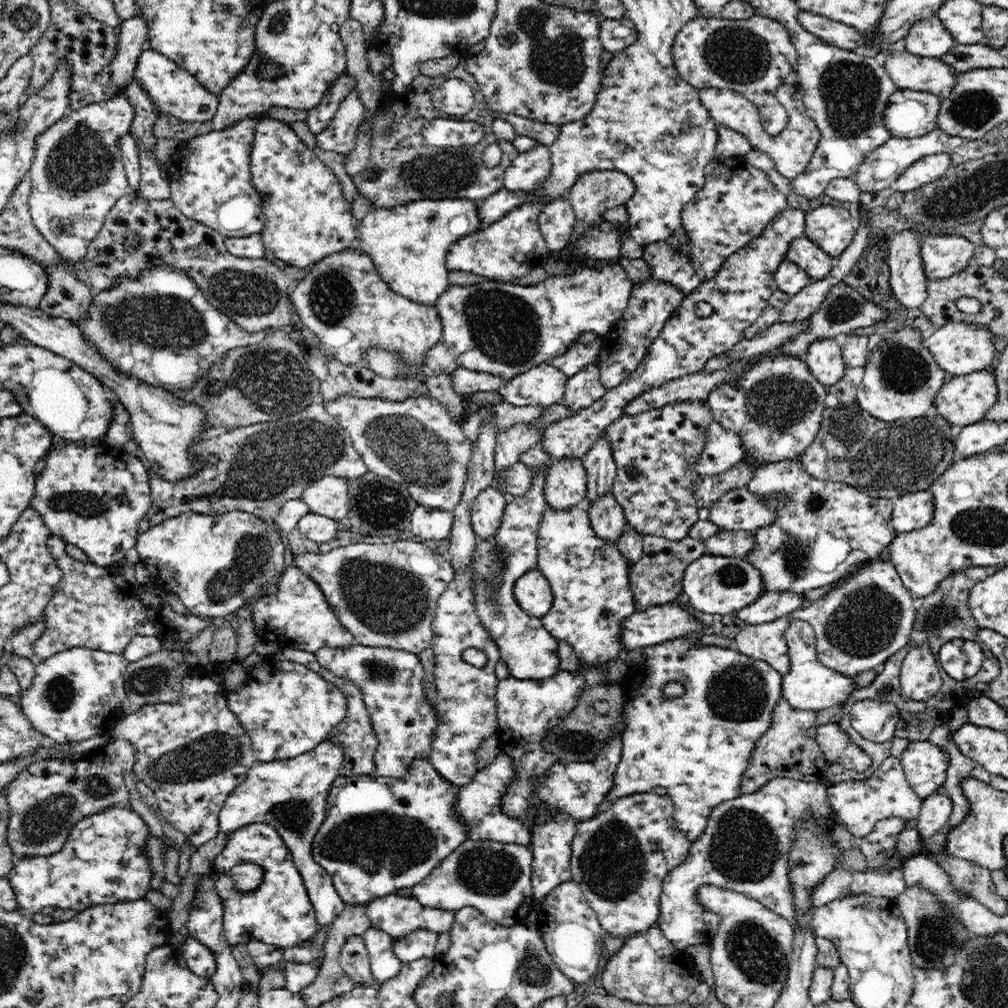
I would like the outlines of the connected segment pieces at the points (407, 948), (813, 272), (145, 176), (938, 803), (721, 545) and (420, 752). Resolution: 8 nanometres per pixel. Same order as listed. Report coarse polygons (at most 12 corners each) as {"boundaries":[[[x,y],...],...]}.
{"boundaries":[[[418,928],[393,939],[403,963],[432,959],[439,932]],[[801,237],[792,242],[787,259],[811,277],[828,276],[834,258]],[[139,149],[138,194],[150,201],[171,199],[156,161]],[[944,792],[924,799],[918,836],[925,839],[948,822],[952,798]],[[722,530],[705,538],[706,555],[746,558],[753,531]],[[324,647],[323,668],[363,694],[373,775],[406,778],[438,724],[418,655]]]}

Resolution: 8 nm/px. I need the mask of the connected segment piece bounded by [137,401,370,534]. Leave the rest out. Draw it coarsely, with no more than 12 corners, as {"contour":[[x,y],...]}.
{"contour":[[321,401],[194,445],[176,484],[148,466],[139,534],[188,511],[272,522],[332,475],[370,475]]}

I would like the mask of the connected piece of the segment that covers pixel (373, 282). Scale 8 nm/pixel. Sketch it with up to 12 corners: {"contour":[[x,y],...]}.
{"contour":[[367,252],[311,265],[289,293],[342,363],[396,353],[418,374],[443,337]]}

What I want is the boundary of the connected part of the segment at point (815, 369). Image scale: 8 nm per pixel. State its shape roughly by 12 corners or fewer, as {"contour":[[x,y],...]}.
{"contour":[[823,338],[804,362],[827,388],[844,376],[841,347]]}

